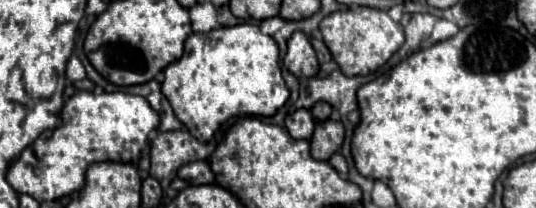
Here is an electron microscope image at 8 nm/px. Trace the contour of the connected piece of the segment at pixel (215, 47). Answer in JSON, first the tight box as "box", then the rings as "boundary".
{"box":[161,24,289,142],"boundary":[[[235,24],[207,34],[191,34],[185,42],[183,56],[165,68],[165,82],[161,84],[161,90],[173,106],[175,116],[201,142],[211,140],[225,120],[233,116],[273,116],[289,98],[289,88],[281,76],[277,42],[253,24]]]}

